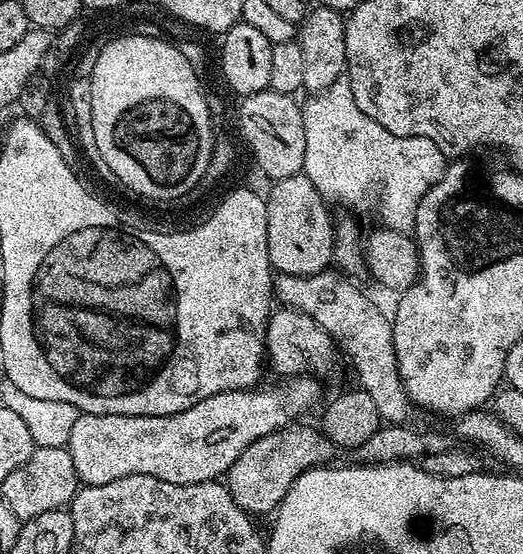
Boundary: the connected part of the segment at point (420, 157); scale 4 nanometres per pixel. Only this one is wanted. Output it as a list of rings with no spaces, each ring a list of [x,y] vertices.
[[[342,76],[324,92],[309,96],[302,105],[305,129],[305,163],[303,173],[325,200],[356,211],[377,211],[383,226],[412,235],[415,229],[414,210],[428,189],[443,177],[448,158],[438,144],[424,136],[393,135],[386,127],[361,111],[353,98],[349,76]]]

